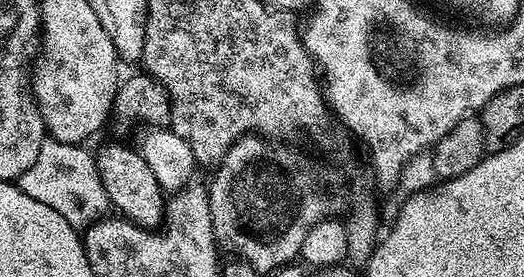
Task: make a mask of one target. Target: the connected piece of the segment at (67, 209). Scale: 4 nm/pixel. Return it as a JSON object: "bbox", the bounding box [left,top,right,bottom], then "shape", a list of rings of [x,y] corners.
{"bbox":[16,137,110,232],"shape":[[[47,137],[46,142],[40,144],[40,153],[36,156],[32,168],[28,168],[28,172],[24,172],[16,180],[17,186],[28,196],[32,196],[32,200],[40,200],[40,204],[48,204],[48,208],[60,212],[60,216],[64,216],[64,220],[68,220],[68,224],[72,224],[79,232],[85,231],[87,226],[103,217],[110,206],[108,196],[104,192],[104,184],[100,184],[100,172],[95,155],[91,151],[89,154],[86,149],[82,144],[64,144]]]}

